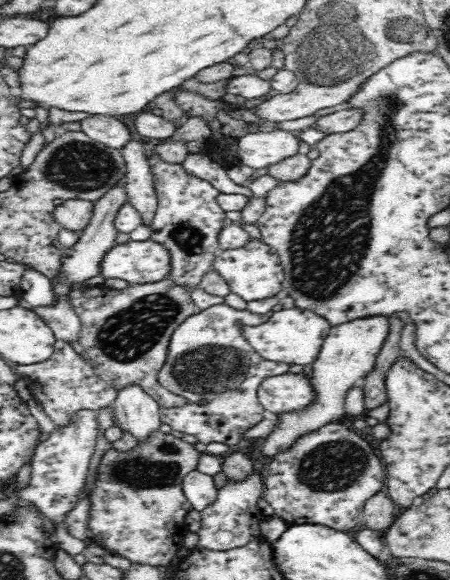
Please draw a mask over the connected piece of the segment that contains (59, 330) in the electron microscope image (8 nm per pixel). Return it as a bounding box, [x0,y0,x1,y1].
[29,282,81,344]

